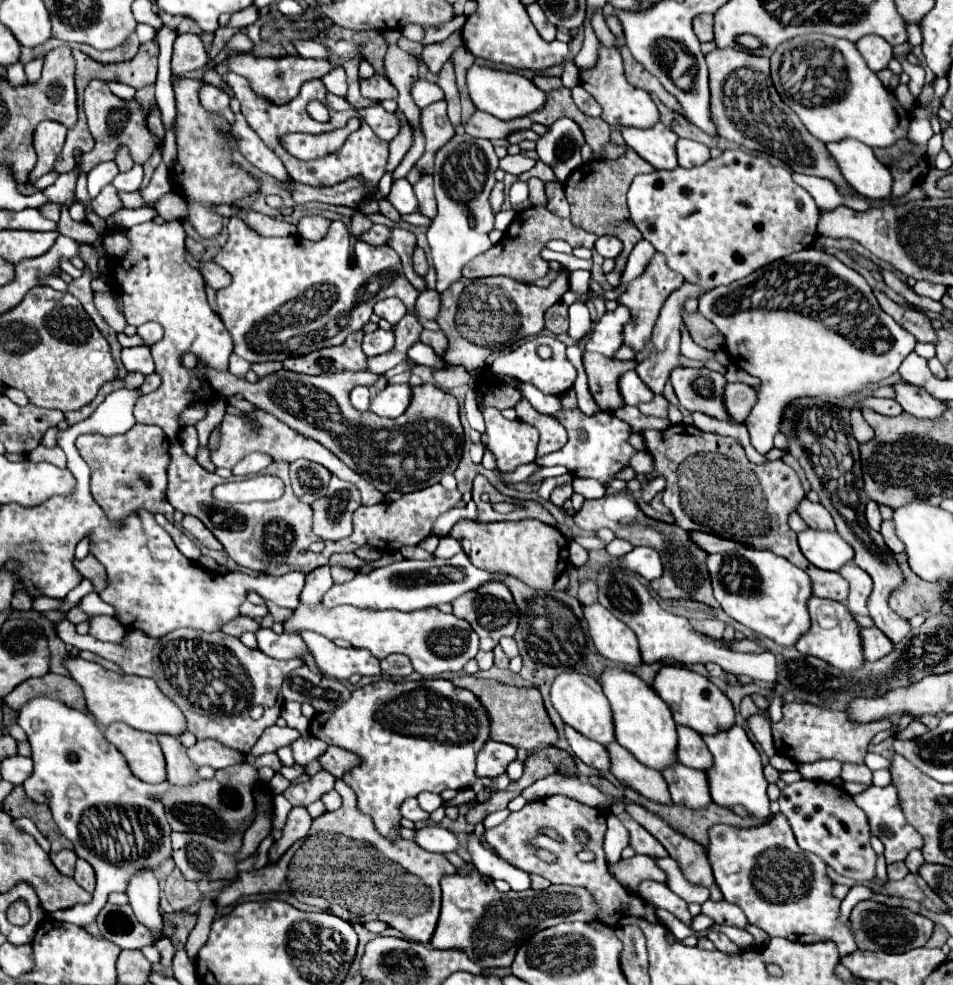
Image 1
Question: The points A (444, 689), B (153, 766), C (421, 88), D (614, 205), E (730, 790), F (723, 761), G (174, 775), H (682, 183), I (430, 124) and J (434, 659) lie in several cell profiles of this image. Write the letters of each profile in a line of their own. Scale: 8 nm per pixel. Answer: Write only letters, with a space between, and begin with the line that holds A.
A
B
C
D
E F
G
H
I
J

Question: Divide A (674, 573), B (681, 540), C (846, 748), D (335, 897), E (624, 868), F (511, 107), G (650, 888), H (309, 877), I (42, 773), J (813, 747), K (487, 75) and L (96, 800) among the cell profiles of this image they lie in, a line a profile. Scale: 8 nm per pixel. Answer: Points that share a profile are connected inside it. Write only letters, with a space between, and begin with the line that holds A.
A B
C J
D H
E
F K
G
I L

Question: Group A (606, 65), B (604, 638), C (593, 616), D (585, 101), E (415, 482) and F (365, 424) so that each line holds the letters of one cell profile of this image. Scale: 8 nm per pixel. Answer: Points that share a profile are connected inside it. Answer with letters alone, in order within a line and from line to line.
A
B C
D
E F

